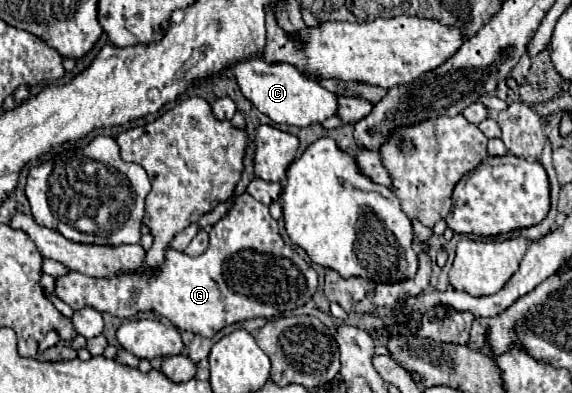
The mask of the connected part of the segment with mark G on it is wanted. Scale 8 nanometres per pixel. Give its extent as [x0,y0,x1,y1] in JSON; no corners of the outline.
[56,193,318,337]

